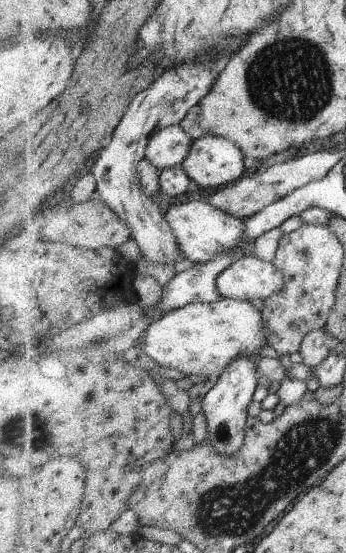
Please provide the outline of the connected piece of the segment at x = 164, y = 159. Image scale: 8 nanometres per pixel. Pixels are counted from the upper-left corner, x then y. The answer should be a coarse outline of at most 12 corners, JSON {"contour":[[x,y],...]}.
{"contour":[[183,126],[154,135],[146,158],[162,171],[184,164],[193,138]]}

